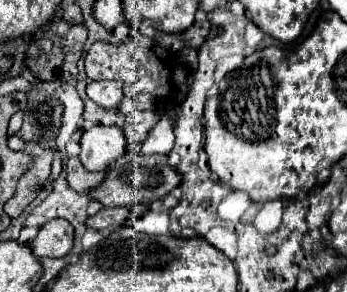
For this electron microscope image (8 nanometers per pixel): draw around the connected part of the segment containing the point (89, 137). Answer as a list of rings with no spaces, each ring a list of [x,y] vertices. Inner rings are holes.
[[[92,126],[84,130],[80,140],[80,162],[88,166],[90,172],[106,170],[120,154],[126,152],[126,138],[118,126]]]

